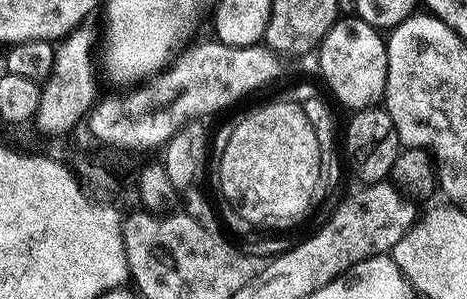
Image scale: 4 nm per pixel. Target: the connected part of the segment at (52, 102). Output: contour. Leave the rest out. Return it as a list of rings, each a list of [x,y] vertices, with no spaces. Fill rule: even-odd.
[[[76,28],[56,45],[53,70],[40,89],[41,102],[38,103],[35,126],[46,136],[61,136],[61,133],[69,131],[90,113],[98,97],[92,58],[95,44],[91,40],[85,42],[83,38],[77,38],[79,34],[81,31]]]

